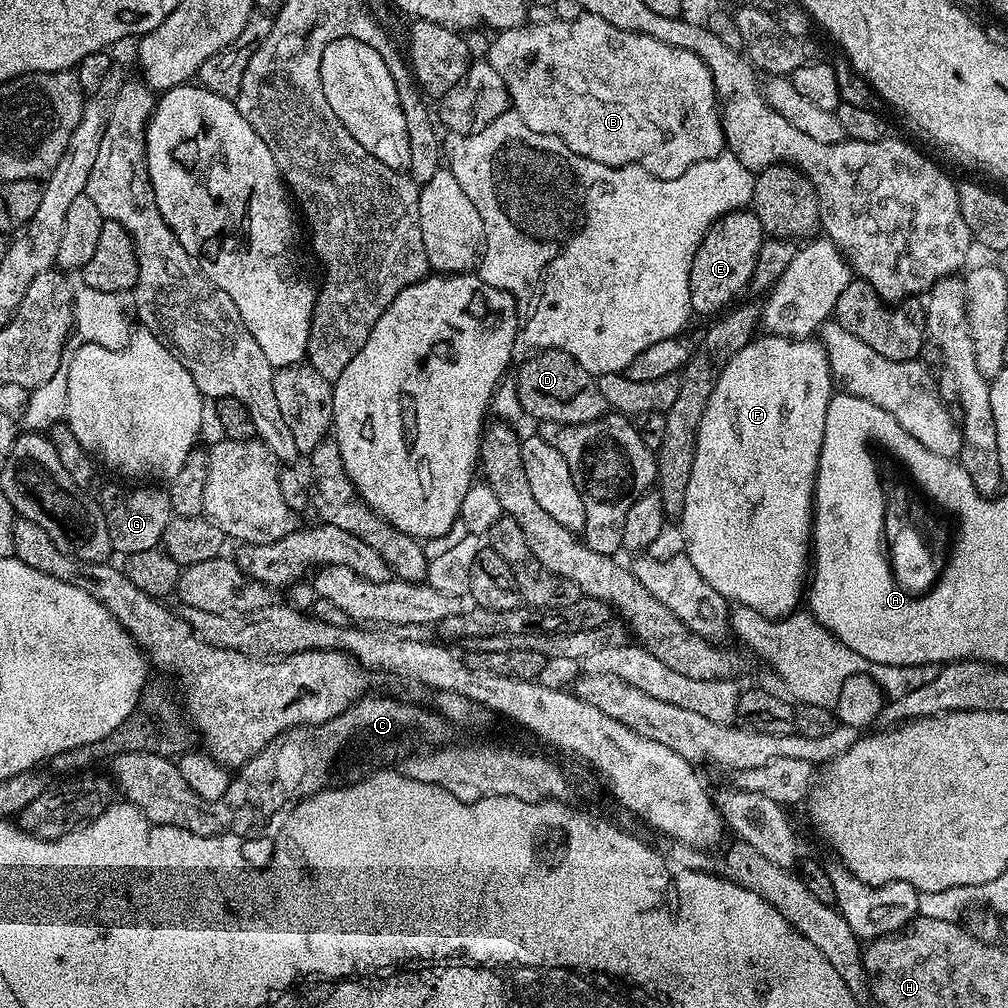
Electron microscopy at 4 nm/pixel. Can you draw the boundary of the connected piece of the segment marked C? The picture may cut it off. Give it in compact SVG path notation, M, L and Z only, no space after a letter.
M365 694L357 704L352 704L345 712L338 714L338 718L334 718L330 722L292 728L289 732L285 732L271 750L260 752L254 758L247 760L241 768L235 769L223 802L198 798L198 794L194 794L194 790L190 790L186 778L182 778L176 760L158 754L127 752L113 756L110 761L110 767L112 767L110 776L119 795L121 792L124 795L121 797L127 803L134 805L151 824L174 826L192 832L195 836L214 836L222 830L222 822L229 817L231 808L251 806L251 808L260 810L262 815L275 817L280 814L278 812L282 811L281 813L283 813L289 806L295 805L307 796L323 792L325 788L355 784L356 781L364 779L373 770L395 765L417 747L416 736L422 735L424 731L428 731L432 736L439 734L442 720L435 711L429 710L427 707L425 707L426 709L419 708L416 704L407 704L404 700L395 700L392 696L372 695Z

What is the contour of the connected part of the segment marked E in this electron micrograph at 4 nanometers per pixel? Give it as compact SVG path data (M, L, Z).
M751 210L727 212L723 218L713 222L702 238L690 266L690 302L693 313L701 312L708 317L723 313L737 299L735 296L751 285L758 254L765 239L762 222L758 222L755 212Z

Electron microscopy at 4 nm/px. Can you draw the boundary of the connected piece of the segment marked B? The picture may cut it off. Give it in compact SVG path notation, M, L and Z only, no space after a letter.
M587 14L579 16L576 20L549 18L549 20L542 21L541 24L532 23L525 22L519 28L505 28L497 31L493 35L496 37L493 38L492 45L486 52L490 66L494 66L494 70L498 70L498 74L502 74L502 82L506 82L511 107L520 115L522 122L526 122L526 126L530 126L530 130L538 130L538 134L557 136L559 140L566 142L566 146L570 146L570 150L574 150L574 154L582 154L594 162L602 162L606 166L615 168L621 168L624 164L637 164L663 180L678 178L682 174L686 174L686 170L690 170L690 166L694 166L698 162L706 162L725 151L722 108L718 103L716 87L712 81L710 70L706 66L706 62L702 58L698 58L698 54L694 54L690 50L682 50L678 46L666 46L666 42L658 42L658 38L650 38L641 32L631 32L622 30L618 26L610 26L610 22Z

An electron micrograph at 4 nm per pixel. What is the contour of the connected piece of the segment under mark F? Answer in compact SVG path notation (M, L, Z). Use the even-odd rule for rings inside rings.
M761 335L753 338L748 345L722 370L718 382L714 386L714 394L710 394L710 402L706 402L706 410L702 414L702 422L698 426L698 438L694 450L694 470L690 470L690 486L686 486L686 502L679 516L679 523L684 523L684 548L692 571L702 574L714 590L725 600L736 606L753 608L763 616L787 618L797 611L796 603L801 603L806 592L806 577L810 572L810 541L812 538L812 506L816 491L816 471L820 465L824 431L826 430L826 410L834 395L832 371L828 361L828 351L819 339L807 338L791 340L785 336Z

